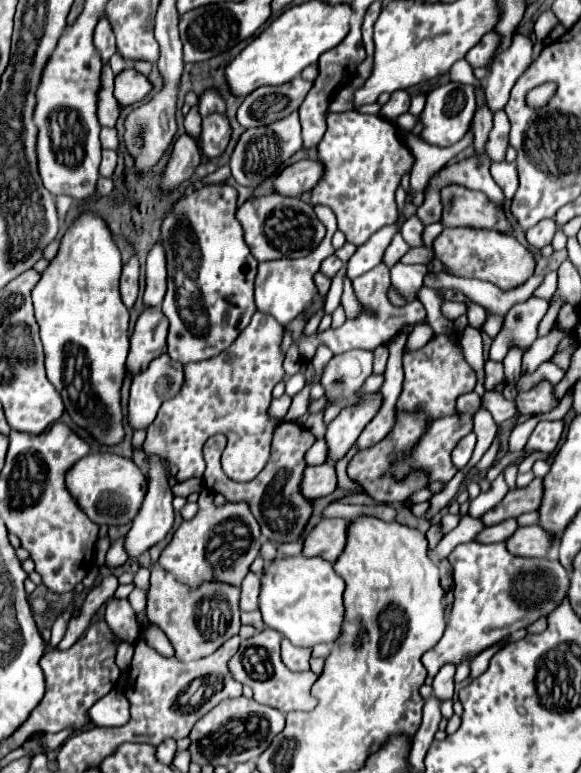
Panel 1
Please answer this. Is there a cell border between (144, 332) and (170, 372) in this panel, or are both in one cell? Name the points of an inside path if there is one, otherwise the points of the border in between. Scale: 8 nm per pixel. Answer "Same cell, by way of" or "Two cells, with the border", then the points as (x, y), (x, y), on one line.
Two cells, with the border (134, 376), (141, 372), (142, 369), (147, 368), (151, 360), (166, 353)

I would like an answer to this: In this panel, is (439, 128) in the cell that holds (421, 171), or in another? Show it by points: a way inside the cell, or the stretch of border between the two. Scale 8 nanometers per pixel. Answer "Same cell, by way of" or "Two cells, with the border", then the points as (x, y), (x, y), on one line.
Two cells, with the border (420, 136), (422, 141), (429, 144), (449, 147), (462, 140), (463, 136), (466, 136), (466, 133), (472, 129)

